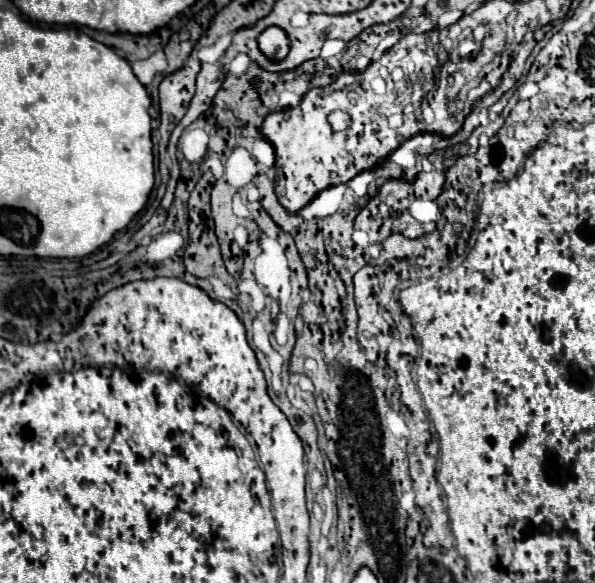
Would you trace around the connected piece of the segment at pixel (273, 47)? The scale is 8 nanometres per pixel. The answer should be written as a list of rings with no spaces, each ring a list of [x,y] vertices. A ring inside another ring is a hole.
[[[267,28],[265,32],[261,32],[257,42],[259,50],[273,62],[283,60],[289,52],[289,38],[285,36],[285,32],[281,32],[281,28]]]

